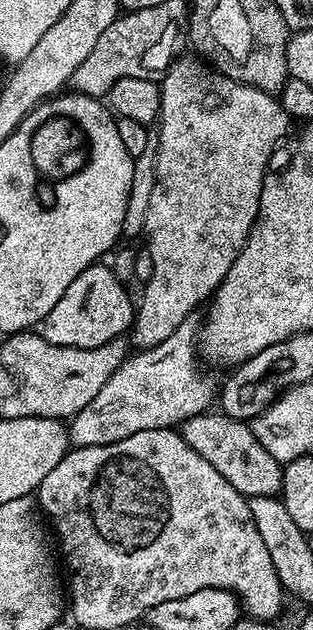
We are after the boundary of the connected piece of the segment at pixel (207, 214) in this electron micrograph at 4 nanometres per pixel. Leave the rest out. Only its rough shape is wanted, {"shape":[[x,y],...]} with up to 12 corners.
{"shape":[[180,57],[159,88],[153,277],[130,342],[229,273],[285,124],[272,92]]}

